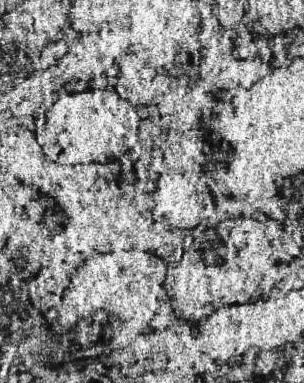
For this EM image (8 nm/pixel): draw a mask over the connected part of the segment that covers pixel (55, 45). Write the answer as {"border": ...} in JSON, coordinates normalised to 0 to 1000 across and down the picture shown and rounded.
{"border":[[[214,104],[168,110],[168,115],[141,131],[141,141],[135,141],[135,172],[141,172],[141,178],[181,172],[181,167],[227,136],[227,125],[234,125],[234,120],[227,120]]]}

